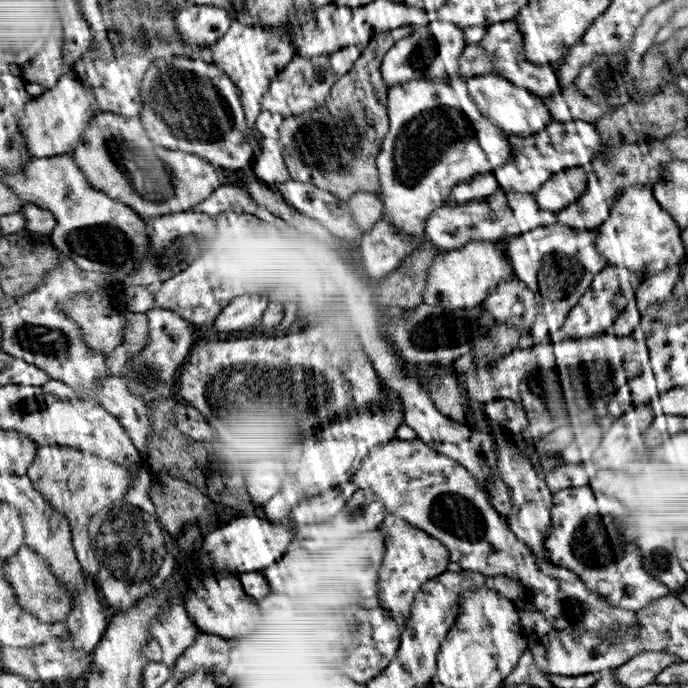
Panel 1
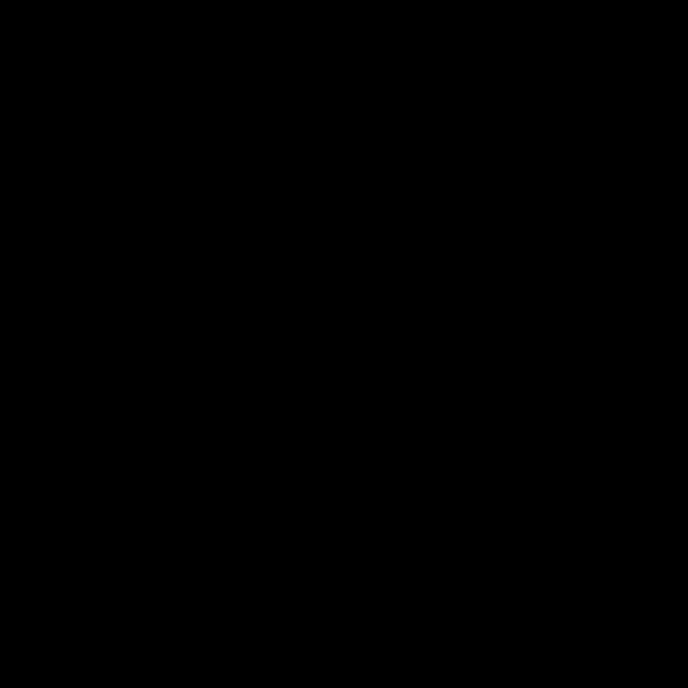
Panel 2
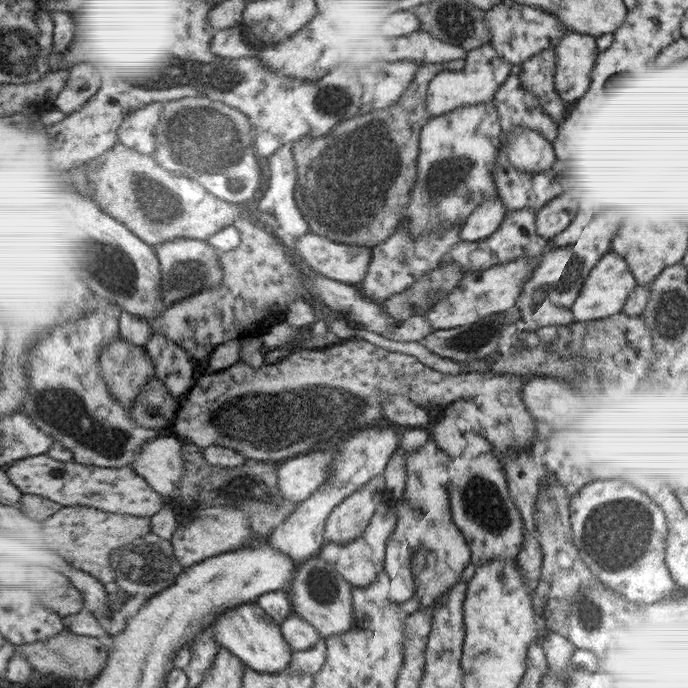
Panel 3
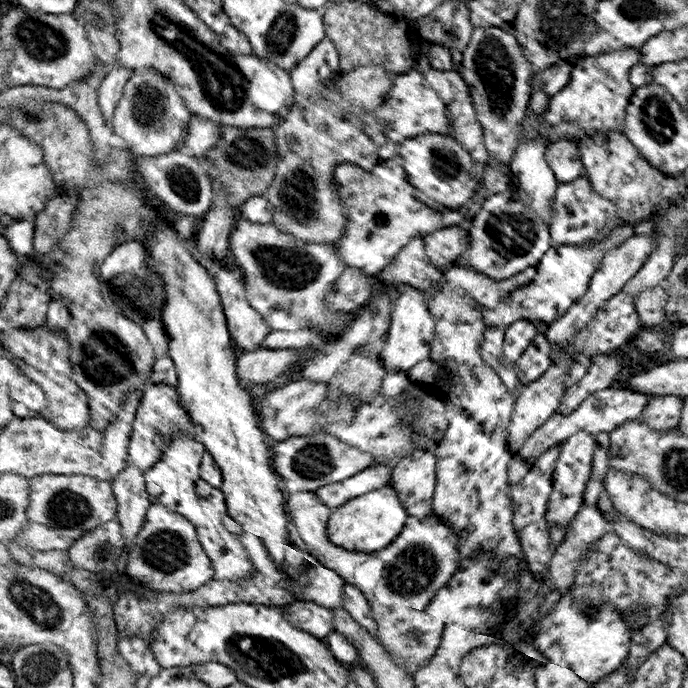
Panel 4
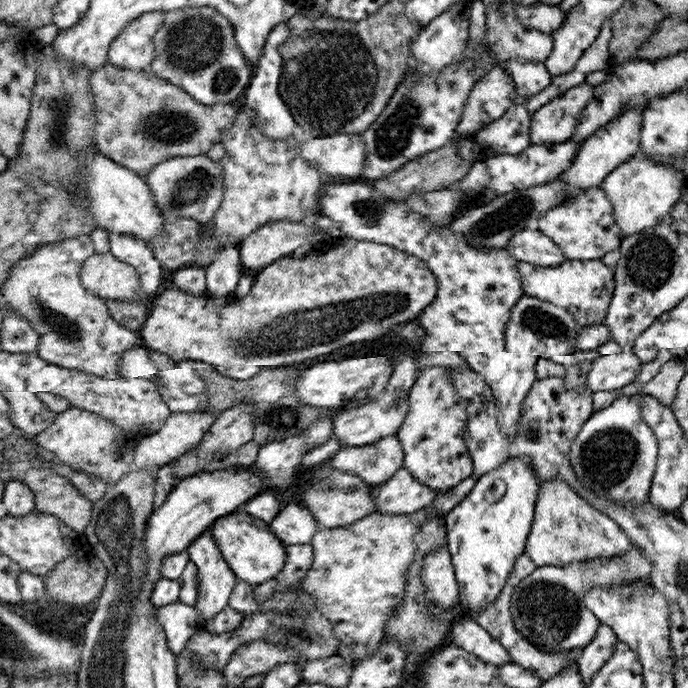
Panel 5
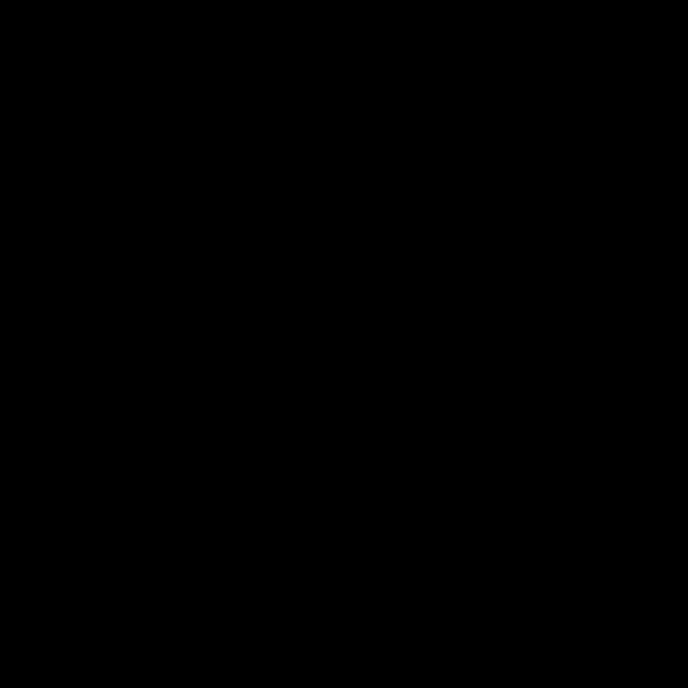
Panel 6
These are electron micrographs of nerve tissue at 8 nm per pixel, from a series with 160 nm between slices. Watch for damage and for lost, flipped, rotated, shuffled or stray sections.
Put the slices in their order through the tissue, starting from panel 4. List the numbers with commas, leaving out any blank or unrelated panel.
4, 1, 3, 5

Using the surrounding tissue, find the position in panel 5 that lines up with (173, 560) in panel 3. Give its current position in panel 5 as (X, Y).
(173, 472)

